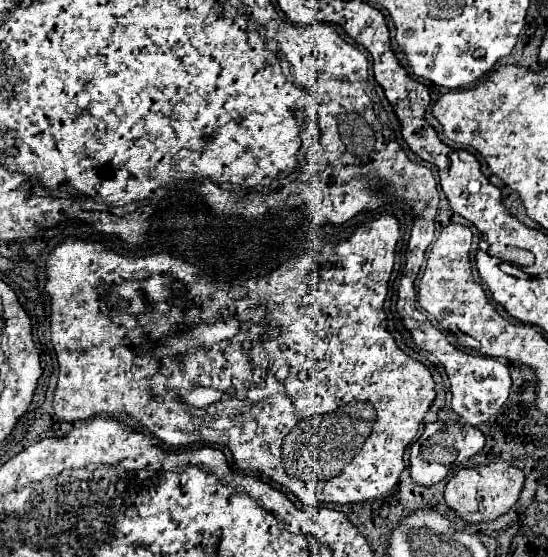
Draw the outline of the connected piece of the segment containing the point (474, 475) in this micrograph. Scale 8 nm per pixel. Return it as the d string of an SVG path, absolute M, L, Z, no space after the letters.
M500 460L500 462L490 462L490 464L458 470L456 476L446 484L444 498L446 498L446 504L460 518L464 518L470 524L478 524L478 522L496 520L498 516L506 514L518 500L522 486L524 486L524 472L516 468L512 462Z

